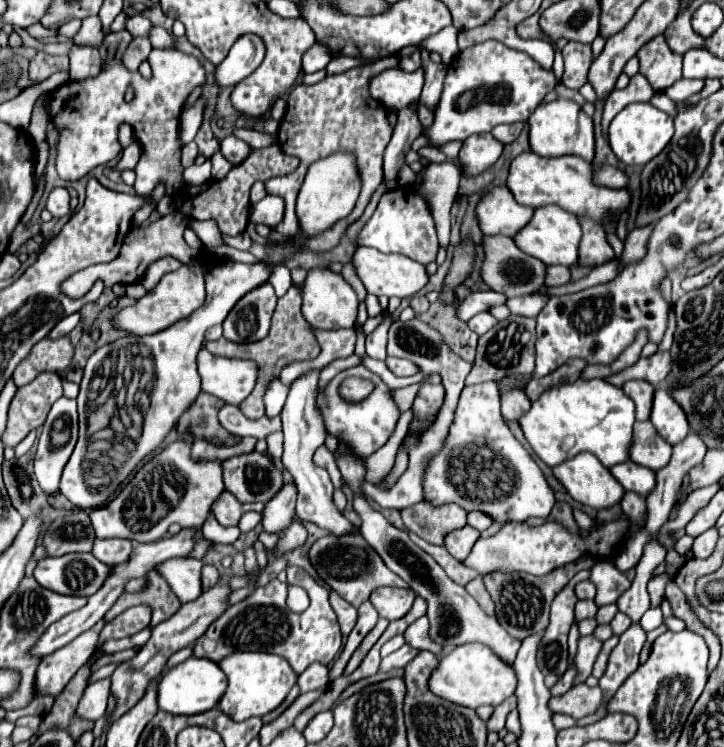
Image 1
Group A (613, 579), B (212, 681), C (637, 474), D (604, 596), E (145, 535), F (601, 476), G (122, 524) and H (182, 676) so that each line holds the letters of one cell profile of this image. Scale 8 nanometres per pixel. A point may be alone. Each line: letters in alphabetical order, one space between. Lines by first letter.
A D
B H
C
E G
F

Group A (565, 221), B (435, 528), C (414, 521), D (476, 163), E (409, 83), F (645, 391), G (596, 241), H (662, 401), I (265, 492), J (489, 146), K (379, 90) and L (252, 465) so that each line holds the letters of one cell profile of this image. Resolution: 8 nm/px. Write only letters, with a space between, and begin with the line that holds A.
A
B C
D J
E K
F
G
H
I L

